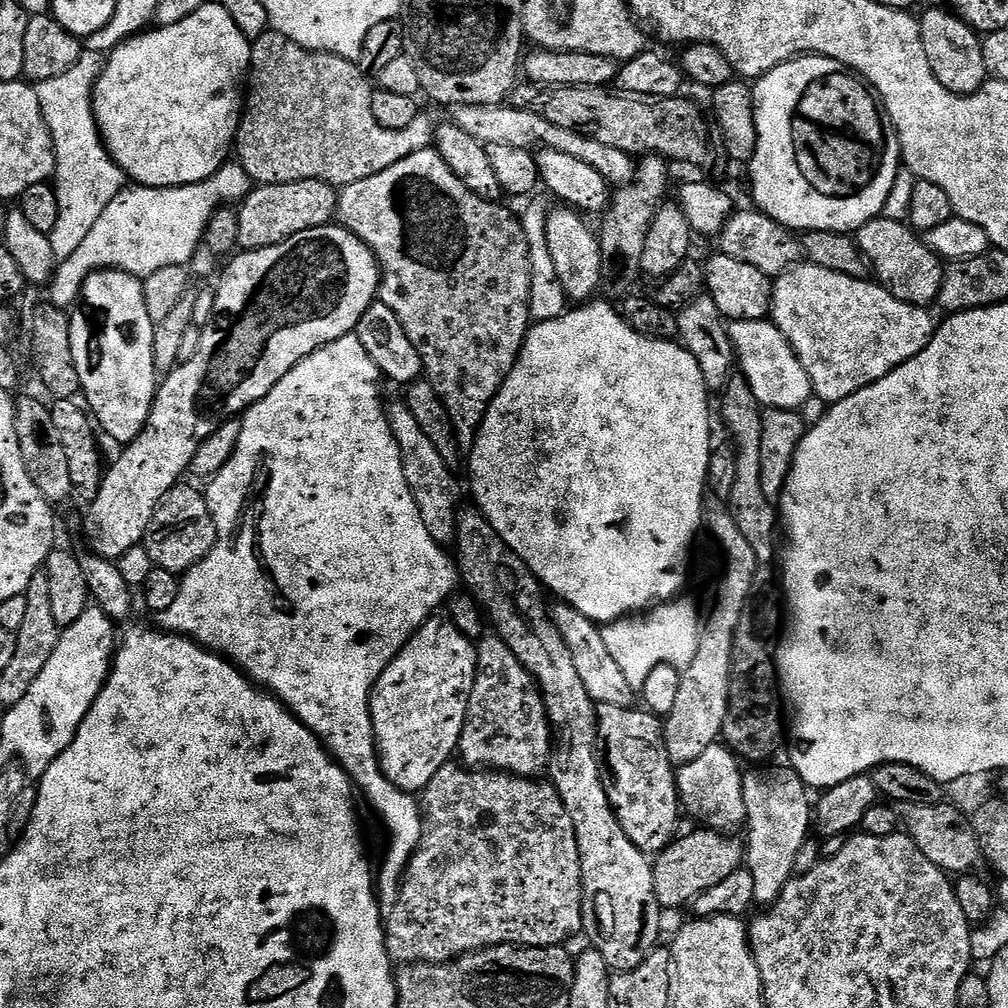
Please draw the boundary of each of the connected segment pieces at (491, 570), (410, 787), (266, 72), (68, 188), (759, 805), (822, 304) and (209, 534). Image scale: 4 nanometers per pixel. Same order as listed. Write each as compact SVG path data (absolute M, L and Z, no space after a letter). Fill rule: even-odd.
M469 506L468 509L461 511L456 517L456 534L454 537L454 563L458 569L459 579L464 579L464 584L471 592L477 605L482 609L483 615L486 617L487 623L494 627L495 635L500 637L502 642L506 642L506 646L510 646L510 650L514 654L514 658L518 658L518 662L522 662L522 666L529 674L544 701L544 711L548 714L548 722L552 729L552 752L548 756L548 766L546 769L547 779L556 788L558 798L562 802L562 806L566 806L566 814L570 818L570 822L574 826L574 834L576 835L576 852L580 855L580 890L582 899L580 901L580 915L582 917L582 932L583 935L588 935L588 940L591 947L605 960L605 965L613 972L629 972L634 970L634 966L638 966L647 958L649 952L657 947L656 931L660 928L660 920L654 913L648 912L648 907L653 907L655 903L655 896L652 893L652 864L647 860L645 853L639 852L636 847L630 842L630 838L626 838L626 834L622 830L622 826L616 817L616 811L610 806L610 802L606 798L605 783L602 779L602 768L598 763L598 752L592 749L592 743L597 743L598 737L596 735L596 714L598 711L597 705L592 701L590 696L586 694L586 688L582 686L582 680L578 678L578 670L574 670L574 658L570 658L570 650L564 645L564 640L561 639L560 633L557 632L555 625L551 619L546 615L546 608L544 612L544 604L540 601L540 592L542 593L541 585L538 583L532 571L528 569L528 565L516 555L515 552L510 551L506 546L506 542L502 542L502 538L494 530L494 526L490 526L490 522L485 520L484 515L480 513L475 507Z
M441 620L426 621L408 639L376 679L368 697L372 736L376 739L382 774L393 786L409 794L423 793L430 778L453 757L464 725L462 697L476 677L473 641Z
M271 30L251 41L252 53L246 73L246 95L242 100L240 124L234 141L235 159L257 185L285 184L317 180L323 184L343 186L362 182L374 174L382 174L386 166L402 162L415 152L429 147L434 140L434 123L428 116L418 114L403 130L386 130L376 124L370 110L369 93L350 73L344 72L346 62L340 56L311 52L298 46L280 32Z
M81 51L78 62L74 62L66 74L58 74L58 78L35 85L42 118L52 135L56 155L54 187L58 198L58 222L47 237L57 261L70 258L70 254L78 250L94 222L98 222L102 210L106 210L126 187L124 171L112 161L92 113L92 92L104 69L105 59L102 53Z
M791 767L770 768L768 770L748 771L741 777L742 804L744 806L744 831L746 830L744 868L752 876L754 902L770 906L779 898L782 889L793 876L792 863L803 842L809 837L812 828L812 806L806 798L803 780Z
M800 262L775 277L771 285L770 320L793 348L802 370L809 375L815 399L825 400L828 406L842 398L850 398L850 394L886 378L886 374L917 356L932 340L934 323L927 307L902 302L881 288L879 283L867 284L866 281Z
M187 482L172 487L160 499L154 510L154 518L150 518L150 526L146 530L142 546L146 554L150 554L153 569L164 572L183 574L193 568L199 560L204 560L216 545L216 527L208 509L205 493L191 488Z

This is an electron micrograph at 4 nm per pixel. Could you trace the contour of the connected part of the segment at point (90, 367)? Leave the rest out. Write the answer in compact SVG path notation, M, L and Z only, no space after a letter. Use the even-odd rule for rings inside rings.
M119 270L92 272L80 288L76 303L70 309L68 320L70 354L78 374L80 392L83 398L85 396L88 399L87 407L103 435L105 432L110 439L117 440L120 446L127 446L134 438L138 438L138 434L142 434L142 430L147 426L148 415L152 403L156 401L158 387L158 369L152 358L154 325L146 314L144 285L128 272Z

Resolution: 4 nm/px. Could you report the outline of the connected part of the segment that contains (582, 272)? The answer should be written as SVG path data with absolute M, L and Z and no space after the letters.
M556 206L556 209L549 211L545 219L545 242L549 248L550 262L554 264L556 282L560 284L565 297L572 302L587 302L597 295L596 287L601 287L600 270L602 268L602 254L599 250L597 233L584 225L584 219L575 211L566 206Z

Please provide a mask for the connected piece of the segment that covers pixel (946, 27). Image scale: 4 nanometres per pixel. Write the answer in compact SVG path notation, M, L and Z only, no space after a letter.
M928 8L919 13L920 42L926 54L926 62L934 78L955 96L969 96L978 91L989 79L980 49L981 37L954 12L940 8Z

